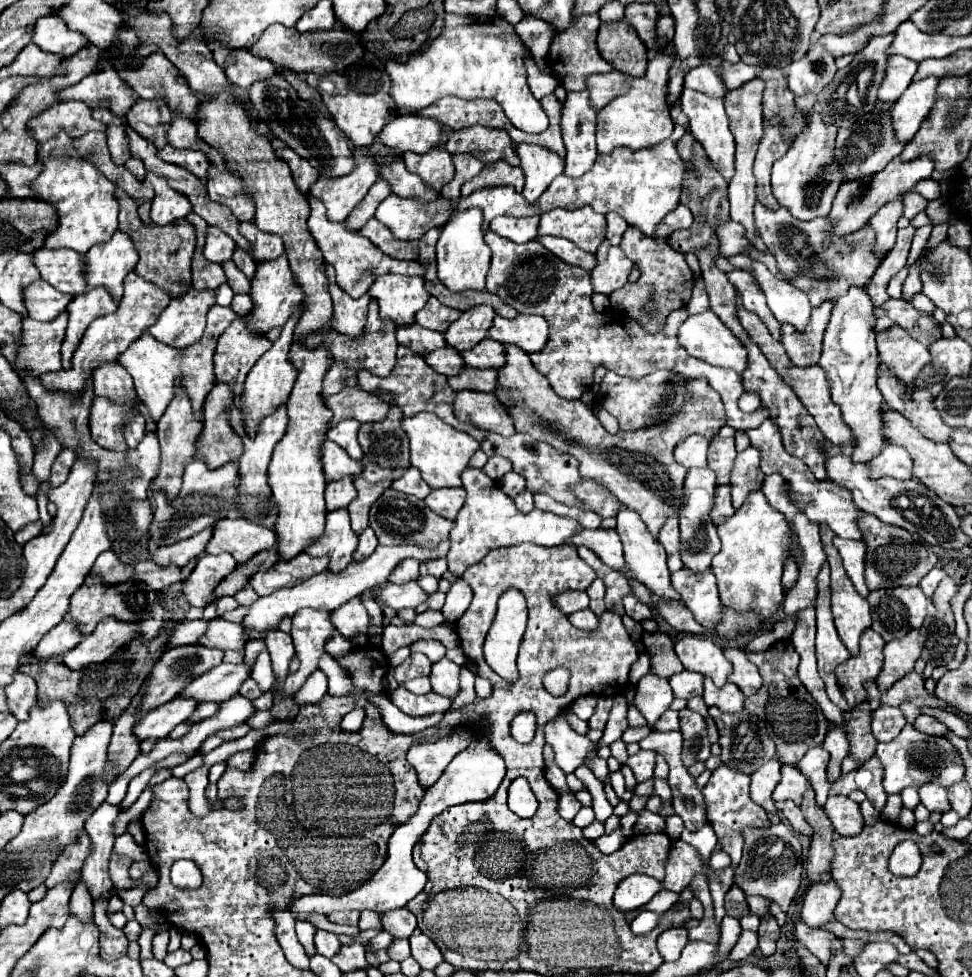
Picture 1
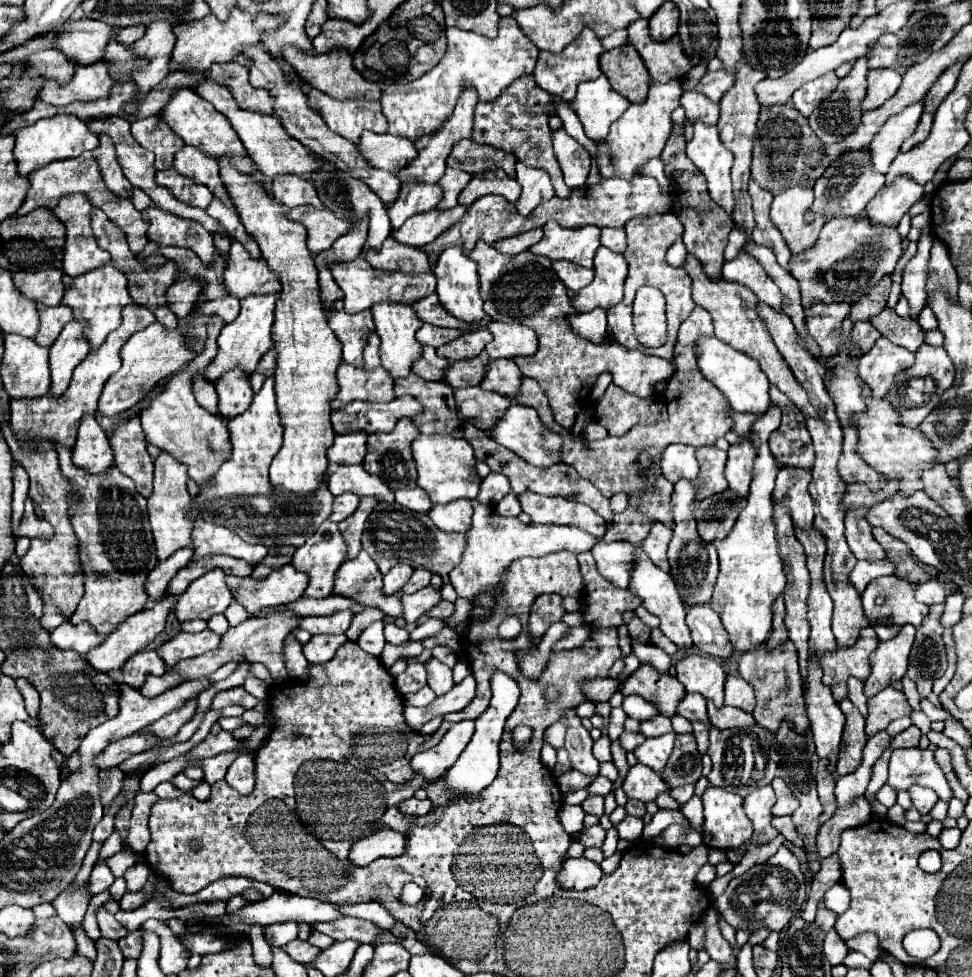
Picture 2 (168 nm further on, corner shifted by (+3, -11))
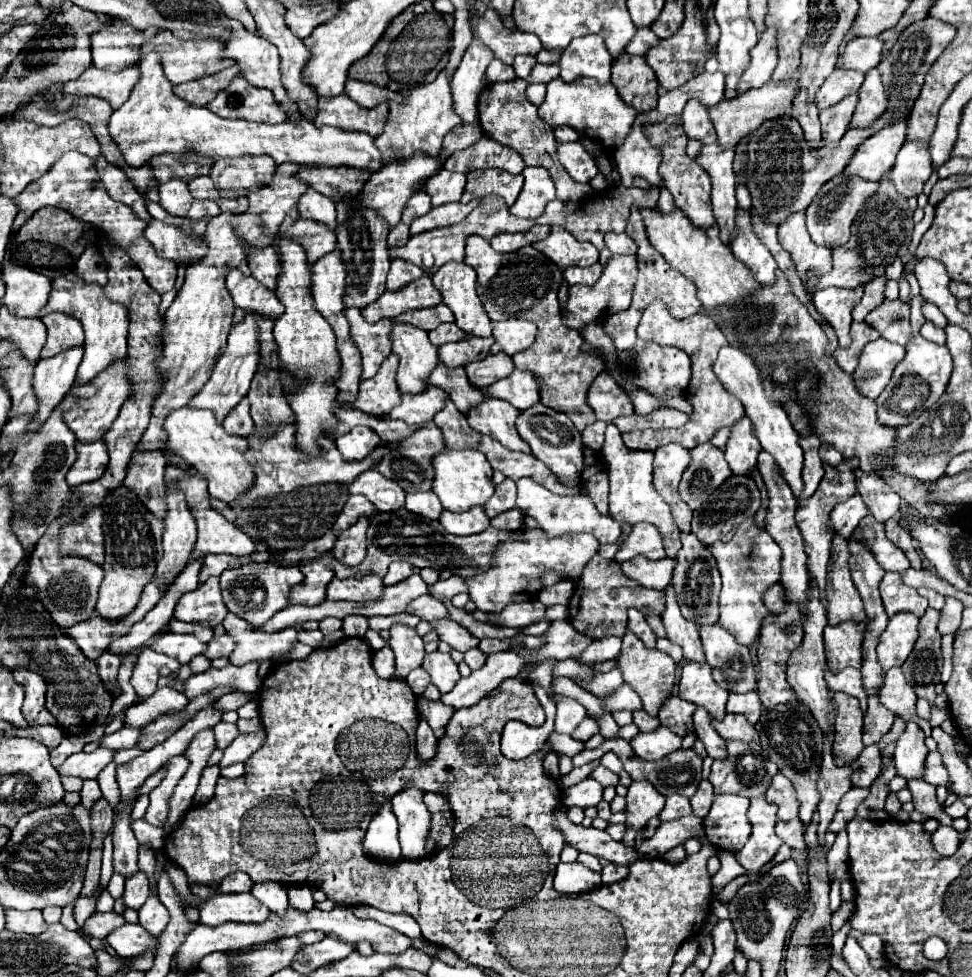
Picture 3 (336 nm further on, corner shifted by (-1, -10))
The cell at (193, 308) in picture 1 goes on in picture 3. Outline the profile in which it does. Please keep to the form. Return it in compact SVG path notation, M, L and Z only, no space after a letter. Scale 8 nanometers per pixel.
M117 362L109 366L105 372L101 372L93 382L85 386L73 386L67 392L67 396L77 396L77 404L73 404L73 408L65 414L65 424L69 424L69 430L77 436L79 442L99 440L111 428L113 420L119 414L119 408L129 398L129 392L131 392L131 384L127 380L125 362Z

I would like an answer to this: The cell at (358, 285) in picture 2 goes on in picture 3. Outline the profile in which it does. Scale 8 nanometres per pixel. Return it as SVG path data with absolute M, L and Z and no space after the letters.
M423 276L415 280L413 284L407 284L405 288L397 292L385 292L377 302L369 304L361 310L363 318L367 322L377 322L381 318L393 320L395 316L407 312L407 310L421 310L421 308L433 308L441 304L441 294L433 286L429 276Z

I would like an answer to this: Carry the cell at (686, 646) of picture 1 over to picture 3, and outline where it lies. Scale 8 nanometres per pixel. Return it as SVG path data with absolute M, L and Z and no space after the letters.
M687 662L683 666L683 674L679 680L679 696L687 702L707 708L713 720L721 720L721 716L725 716L725 702L729 692L715 684L711 668L707 664Z

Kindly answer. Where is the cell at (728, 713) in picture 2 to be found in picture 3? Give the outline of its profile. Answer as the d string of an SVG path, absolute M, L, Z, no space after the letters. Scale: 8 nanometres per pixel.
M727 714L721 722L713 722L713 728L725 740L741 740L745 744L759 740L759 734L755 732L755 728L741 714Z

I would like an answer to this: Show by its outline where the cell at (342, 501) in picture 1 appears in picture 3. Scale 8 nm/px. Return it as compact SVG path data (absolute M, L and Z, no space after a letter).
M349 496L347 504L345 504L345 508L343 508L343 512L339 514L339 518L337 518L335 526L333 526L333 530L341 532L341 530L353 526L359 516L373 518L375 514L377 514L377 510L373 508L373 504L371 504L365 496Z

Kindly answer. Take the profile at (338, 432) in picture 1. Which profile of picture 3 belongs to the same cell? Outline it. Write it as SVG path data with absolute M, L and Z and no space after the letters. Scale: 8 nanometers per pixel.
M355 426L351 432L335 438L335 442L345 460L361 460L381 444L381 438L367 426Z

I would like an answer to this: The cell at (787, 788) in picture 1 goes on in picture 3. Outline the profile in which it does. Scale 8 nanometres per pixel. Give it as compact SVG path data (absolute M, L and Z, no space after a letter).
M775 774L773 776L771 786L765 792L765 798L779 808L777 816L781 820L793 820L793 818L797 818L799 802L795 798L795 788L793 788L793 784L783 774Z

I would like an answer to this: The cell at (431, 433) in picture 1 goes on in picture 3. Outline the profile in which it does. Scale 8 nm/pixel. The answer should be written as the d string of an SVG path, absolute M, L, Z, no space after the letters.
M449 450L433 458L435 480L433 492L439 496L445 510L465 512L473 506L485 506L485 502L493 496L493 468L487 458L477 450Z

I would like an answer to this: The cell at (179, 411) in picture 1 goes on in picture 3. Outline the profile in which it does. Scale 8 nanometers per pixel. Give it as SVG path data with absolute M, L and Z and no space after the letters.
M177 488L167 492L167 518L163 534L163 558L157 564L153 580L175 580L177 574L187 566L195 546L197 524L185 502L183 492Z

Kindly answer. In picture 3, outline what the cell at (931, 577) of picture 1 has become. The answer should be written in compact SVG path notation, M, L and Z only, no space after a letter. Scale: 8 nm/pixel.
M919 588L917 592L919 592L923 598L927 598L927 600L929 600L929 606L931 606L931 608L935 608L935 610L941 610L941 608L943 608L945 598L943 598L941 594L937 594L935 590L929 590L929 588Z

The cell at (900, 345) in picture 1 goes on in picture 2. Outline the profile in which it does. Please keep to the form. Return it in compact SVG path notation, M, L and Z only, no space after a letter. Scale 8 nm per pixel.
M881 337L869 353L859 359L859 377L871 387L873 397L885 397L899 371L913 365L915 355L907 349L893 345L887 337Z

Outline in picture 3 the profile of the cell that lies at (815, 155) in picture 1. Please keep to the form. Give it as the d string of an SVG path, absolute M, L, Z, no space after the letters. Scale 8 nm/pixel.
M805 212L789 216L789 220L779 226L779 242L791 254L791 260L803 282L807 280L809 272L815 276L831 272L831 250L813 244L805 228Z

